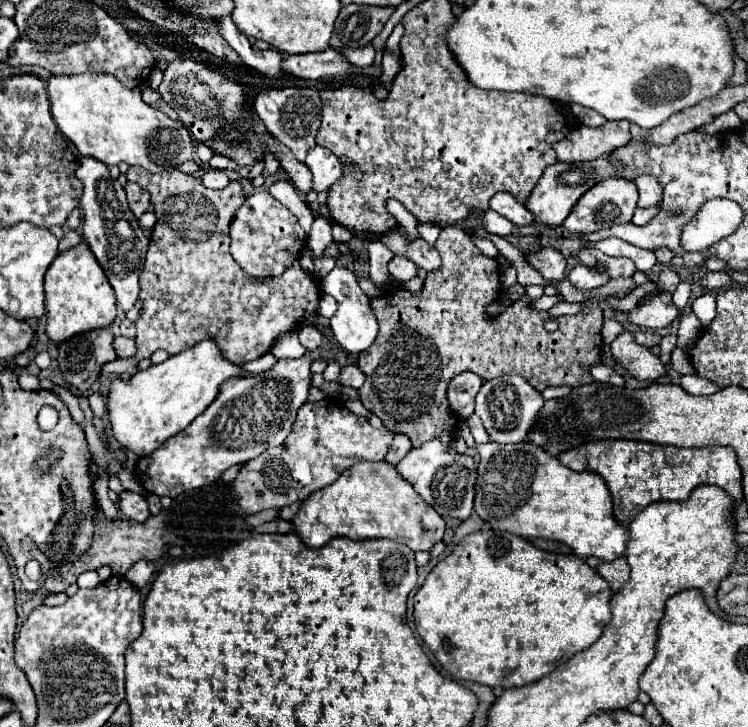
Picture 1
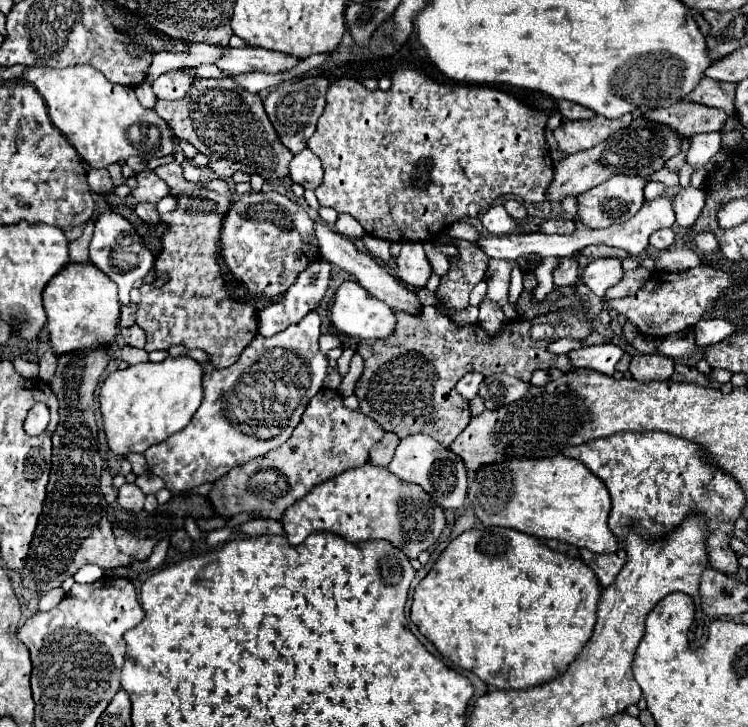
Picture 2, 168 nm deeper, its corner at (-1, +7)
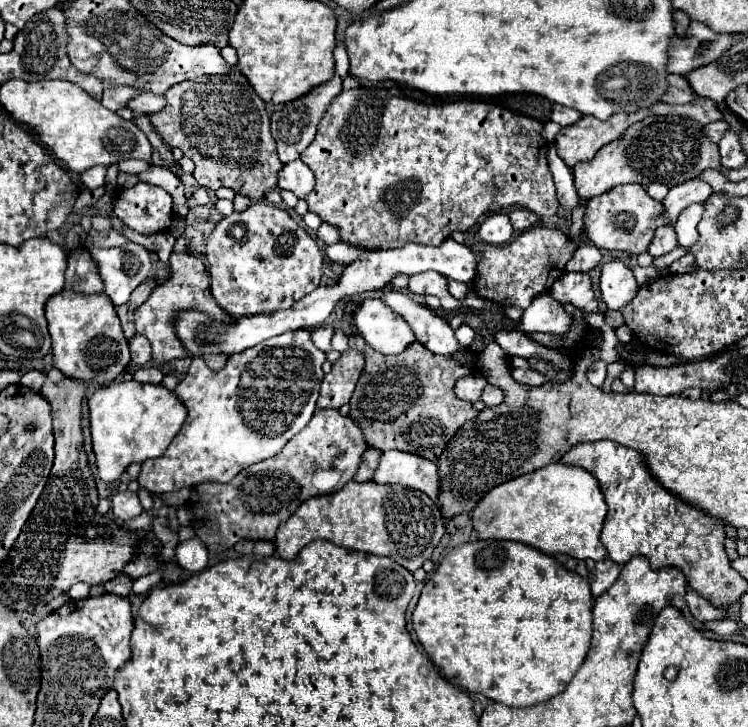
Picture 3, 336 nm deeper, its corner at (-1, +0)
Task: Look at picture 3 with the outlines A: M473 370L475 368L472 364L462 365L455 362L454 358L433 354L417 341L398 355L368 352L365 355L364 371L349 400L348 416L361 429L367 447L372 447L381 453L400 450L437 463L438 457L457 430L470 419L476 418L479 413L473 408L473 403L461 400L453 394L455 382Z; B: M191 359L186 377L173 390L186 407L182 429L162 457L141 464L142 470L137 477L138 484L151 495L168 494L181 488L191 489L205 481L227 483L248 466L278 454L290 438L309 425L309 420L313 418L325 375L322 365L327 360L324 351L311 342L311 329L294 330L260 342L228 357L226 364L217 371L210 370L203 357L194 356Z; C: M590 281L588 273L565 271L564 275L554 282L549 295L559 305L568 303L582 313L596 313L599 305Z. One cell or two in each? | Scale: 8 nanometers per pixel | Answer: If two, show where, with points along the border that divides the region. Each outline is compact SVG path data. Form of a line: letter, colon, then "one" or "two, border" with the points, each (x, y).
A: one
B: one
C: one

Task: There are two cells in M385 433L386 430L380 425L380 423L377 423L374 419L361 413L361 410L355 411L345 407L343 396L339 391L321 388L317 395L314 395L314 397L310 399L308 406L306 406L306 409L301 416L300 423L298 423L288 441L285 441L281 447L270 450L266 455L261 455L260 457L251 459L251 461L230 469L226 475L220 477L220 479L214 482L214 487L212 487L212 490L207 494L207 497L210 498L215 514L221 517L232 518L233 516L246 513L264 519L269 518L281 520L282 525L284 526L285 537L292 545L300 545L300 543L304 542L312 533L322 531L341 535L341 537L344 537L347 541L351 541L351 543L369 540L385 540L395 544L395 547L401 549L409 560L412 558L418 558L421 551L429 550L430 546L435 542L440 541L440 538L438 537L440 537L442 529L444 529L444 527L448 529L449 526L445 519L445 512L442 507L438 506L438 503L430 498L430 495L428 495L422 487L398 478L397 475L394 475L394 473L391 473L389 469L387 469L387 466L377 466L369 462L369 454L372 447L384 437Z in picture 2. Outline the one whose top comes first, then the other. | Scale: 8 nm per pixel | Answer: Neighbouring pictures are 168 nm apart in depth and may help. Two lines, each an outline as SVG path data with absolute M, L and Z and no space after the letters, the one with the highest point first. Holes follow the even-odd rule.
M321 388L317 395L310 399L301 416L300 423L288 441L285 441L281 447L270 450L266 455L261 455L230 469L226 475L214 482L214 487L207 494L207 497L210 498L215 514L221 517L232 518L246 513L264 519L281 520L284 511L297 503L304 495L307 495L314 486L334 478L344 471L369 462L372 447L384 437L385 433L386 430L380 423L361 413L361 410L355 411L345 407L343 396L339 391Z
M370 462L314 486L284 511L281 522L292 545L300 545L312 533L322 531L341 535L351 543L385 540L395 544L409 560L440 541L442 529L449 527L442 507L422 487L398 478L387 466Z

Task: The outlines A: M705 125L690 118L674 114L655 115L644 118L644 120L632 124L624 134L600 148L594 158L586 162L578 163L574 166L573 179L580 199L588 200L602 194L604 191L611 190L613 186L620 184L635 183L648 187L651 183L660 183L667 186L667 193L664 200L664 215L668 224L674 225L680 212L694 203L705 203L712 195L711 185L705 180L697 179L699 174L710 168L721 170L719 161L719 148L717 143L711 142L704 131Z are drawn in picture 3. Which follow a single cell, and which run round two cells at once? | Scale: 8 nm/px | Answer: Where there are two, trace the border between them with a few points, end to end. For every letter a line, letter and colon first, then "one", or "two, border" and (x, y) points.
A: two, border (696, 179), (688, 179), (668, 188)

